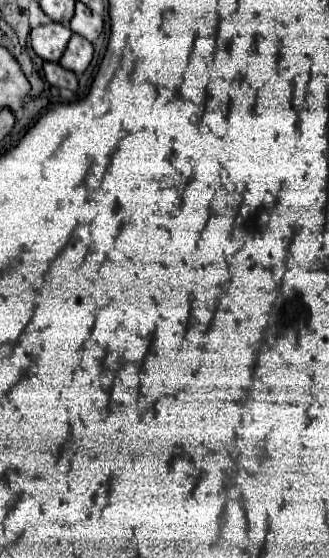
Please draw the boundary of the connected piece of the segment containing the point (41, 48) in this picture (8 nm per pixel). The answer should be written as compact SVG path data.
M47 23L31 29L31 47L43 61L57 63L73 31L61 23Z

